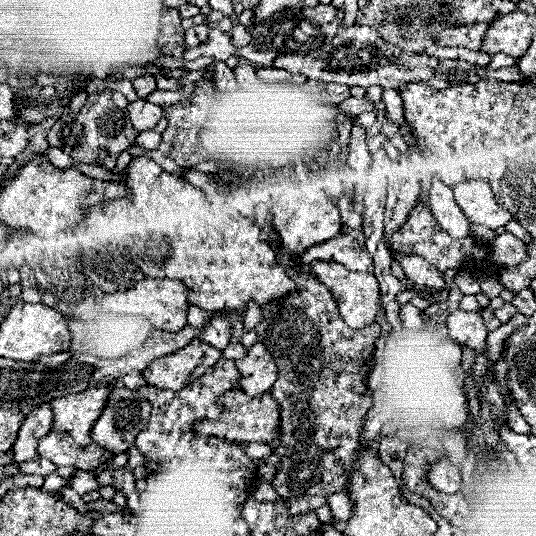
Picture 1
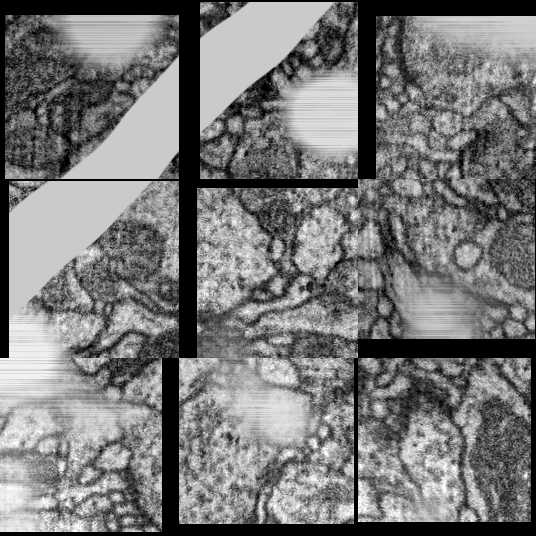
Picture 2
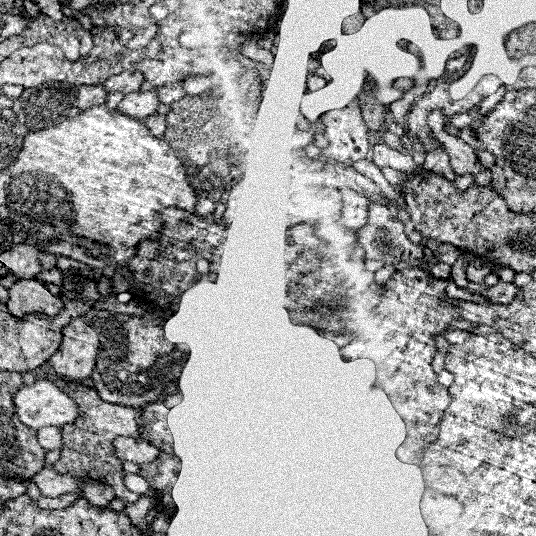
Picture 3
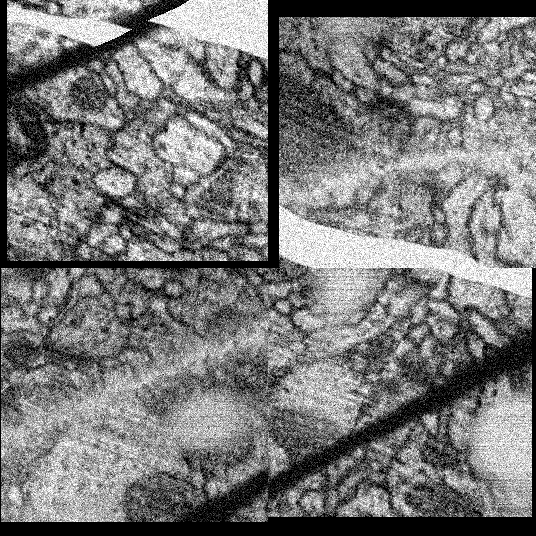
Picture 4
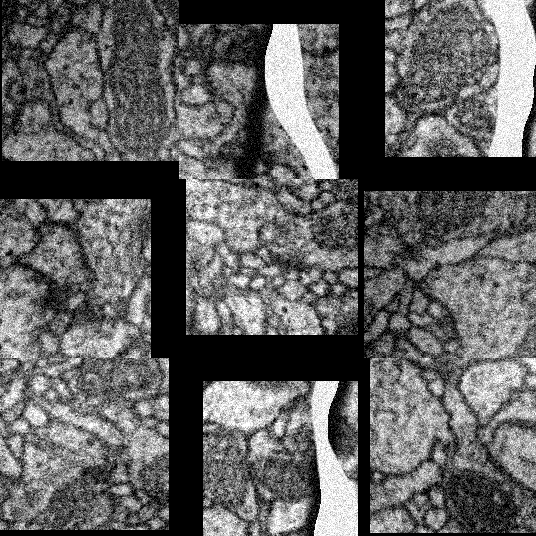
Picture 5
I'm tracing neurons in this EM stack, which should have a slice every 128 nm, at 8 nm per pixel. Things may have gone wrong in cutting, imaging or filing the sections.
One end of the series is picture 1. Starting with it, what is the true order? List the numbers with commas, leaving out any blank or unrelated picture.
1, 5, 2, 4, 3

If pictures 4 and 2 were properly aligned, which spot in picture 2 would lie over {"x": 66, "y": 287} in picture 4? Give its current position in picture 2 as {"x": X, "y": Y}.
{"x": 278, "y": 76}

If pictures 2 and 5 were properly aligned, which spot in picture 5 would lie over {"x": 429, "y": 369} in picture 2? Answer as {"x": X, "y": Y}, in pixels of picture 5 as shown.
{"x": 241, "y": 326}

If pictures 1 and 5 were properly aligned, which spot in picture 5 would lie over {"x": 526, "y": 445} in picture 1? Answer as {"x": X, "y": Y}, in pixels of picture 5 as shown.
{"x": 172, "y": 70}

